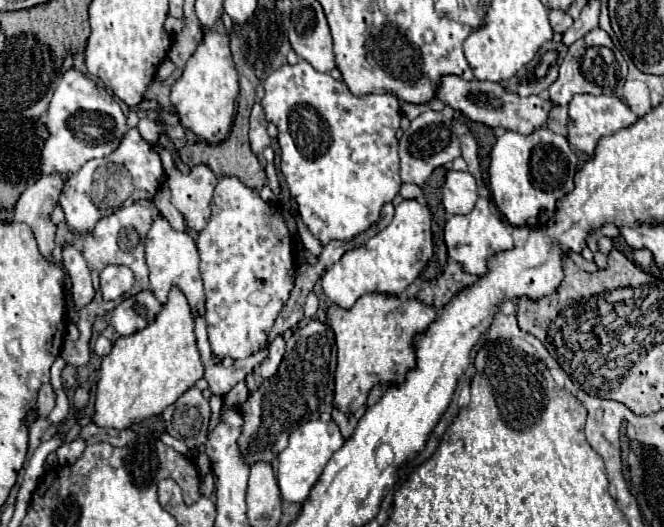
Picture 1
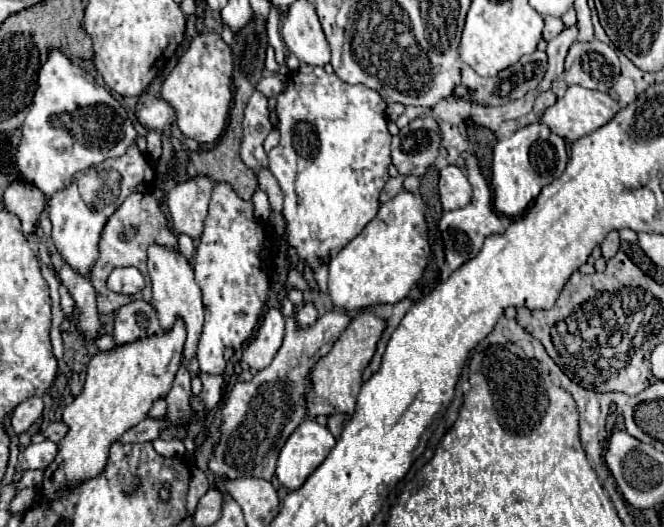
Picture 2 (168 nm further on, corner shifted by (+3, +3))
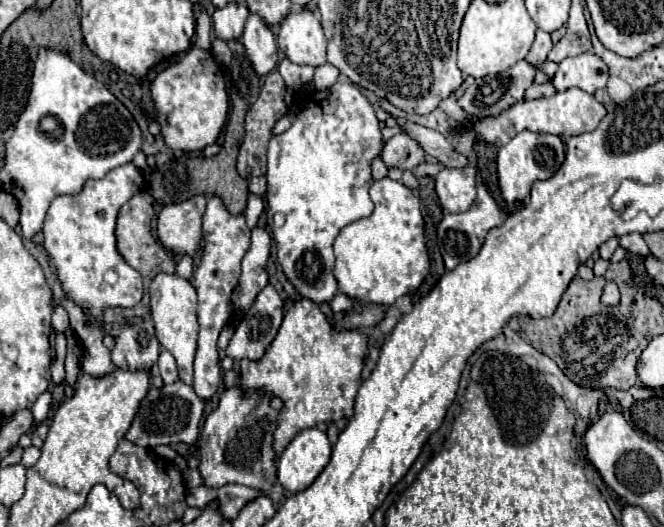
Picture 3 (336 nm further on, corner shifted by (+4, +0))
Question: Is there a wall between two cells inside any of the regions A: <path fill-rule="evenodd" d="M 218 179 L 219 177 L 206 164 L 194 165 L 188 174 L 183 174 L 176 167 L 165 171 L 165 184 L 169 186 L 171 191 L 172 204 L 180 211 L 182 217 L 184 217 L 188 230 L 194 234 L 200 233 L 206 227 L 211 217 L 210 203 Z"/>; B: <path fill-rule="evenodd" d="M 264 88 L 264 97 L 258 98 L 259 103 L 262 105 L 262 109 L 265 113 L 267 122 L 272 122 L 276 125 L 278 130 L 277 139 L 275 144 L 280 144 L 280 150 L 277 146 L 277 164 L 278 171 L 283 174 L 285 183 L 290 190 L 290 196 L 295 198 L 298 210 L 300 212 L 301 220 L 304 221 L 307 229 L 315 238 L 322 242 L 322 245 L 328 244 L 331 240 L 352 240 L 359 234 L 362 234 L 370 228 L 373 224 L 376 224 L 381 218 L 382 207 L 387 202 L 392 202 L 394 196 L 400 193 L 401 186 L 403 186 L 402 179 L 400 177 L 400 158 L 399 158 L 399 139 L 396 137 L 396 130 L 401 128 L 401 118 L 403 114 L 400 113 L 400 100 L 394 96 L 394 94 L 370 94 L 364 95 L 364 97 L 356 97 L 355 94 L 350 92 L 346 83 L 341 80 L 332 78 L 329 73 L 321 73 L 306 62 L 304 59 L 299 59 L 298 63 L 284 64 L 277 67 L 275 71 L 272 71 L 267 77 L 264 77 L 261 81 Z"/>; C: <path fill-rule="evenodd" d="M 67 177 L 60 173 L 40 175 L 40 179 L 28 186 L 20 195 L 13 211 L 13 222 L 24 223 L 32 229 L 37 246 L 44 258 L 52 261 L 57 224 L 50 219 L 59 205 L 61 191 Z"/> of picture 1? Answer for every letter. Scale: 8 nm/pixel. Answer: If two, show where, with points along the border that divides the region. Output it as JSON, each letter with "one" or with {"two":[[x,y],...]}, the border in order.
{"A":"one","B":"one","C":"one"}

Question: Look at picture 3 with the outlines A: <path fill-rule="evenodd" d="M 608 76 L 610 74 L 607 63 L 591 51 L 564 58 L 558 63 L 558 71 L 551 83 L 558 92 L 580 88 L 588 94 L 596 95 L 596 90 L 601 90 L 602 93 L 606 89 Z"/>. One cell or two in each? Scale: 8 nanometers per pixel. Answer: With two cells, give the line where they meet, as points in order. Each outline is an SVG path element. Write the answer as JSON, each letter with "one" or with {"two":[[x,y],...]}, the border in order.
{"A":"one"}

